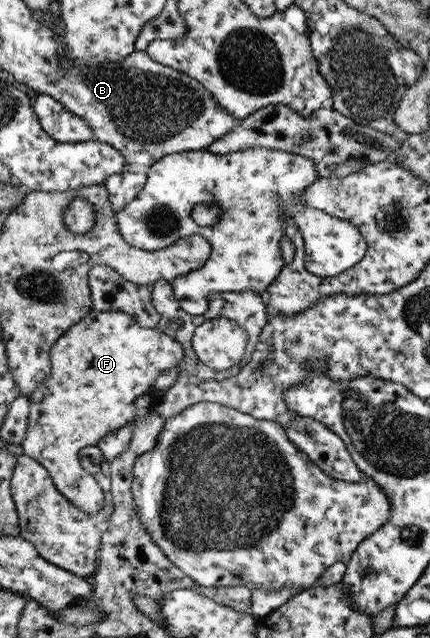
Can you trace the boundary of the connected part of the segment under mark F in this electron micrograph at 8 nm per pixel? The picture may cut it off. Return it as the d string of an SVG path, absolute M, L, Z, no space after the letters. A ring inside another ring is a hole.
M91 311L81 322L71 326L51 348L51 373L43 385L37 386L30 400L29 425L22 447L25 455L38 460L50 471L58 490L71 504L88 515L98 515L106 505L106 495L98 480L81 464L81 450L97 446L107 434L126 426L139 414L135 403L139 397L153 392L155 381L163 371L177 367L183 359L183 344L157 328L143 328L134 317L121 311Z

